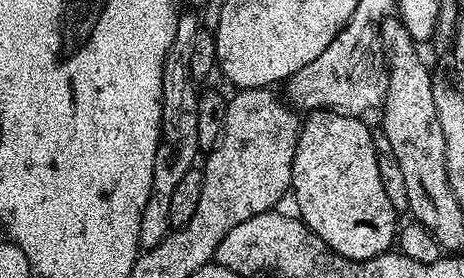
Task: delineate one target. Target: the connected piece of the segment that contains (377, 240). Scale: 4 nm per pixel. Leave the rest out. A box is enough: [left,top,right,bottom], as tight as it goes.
[291,110,399,260]

